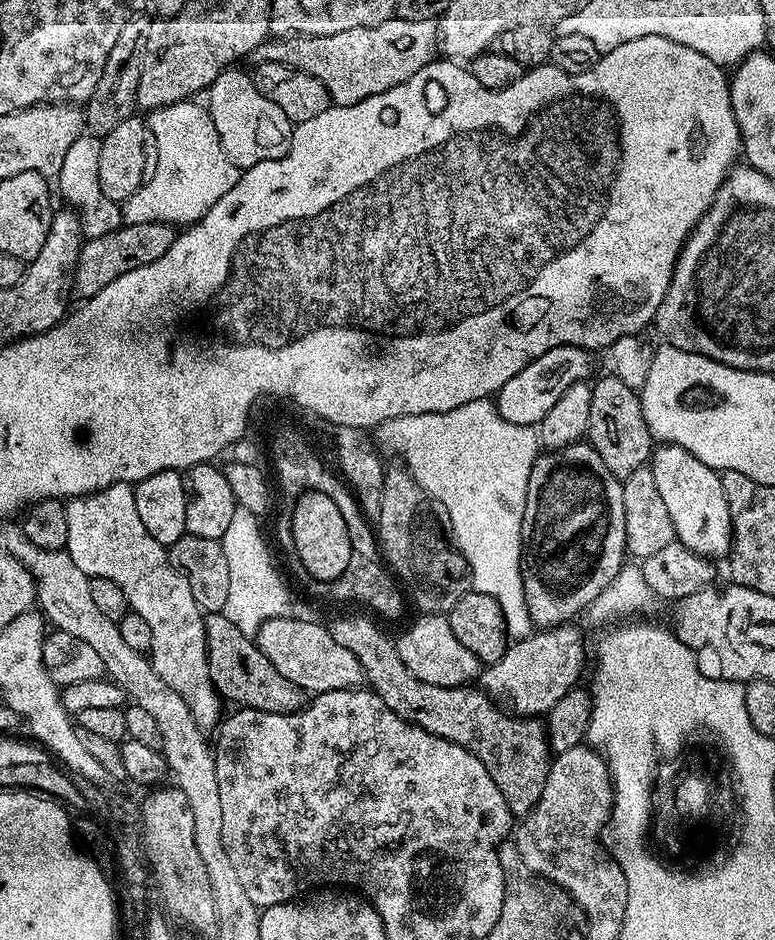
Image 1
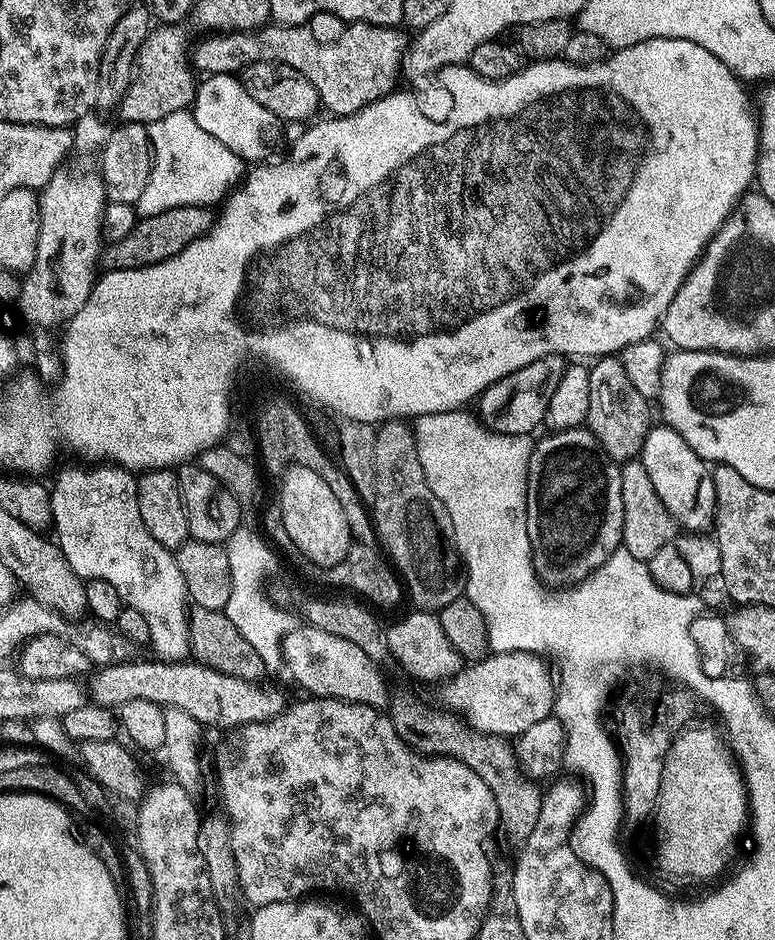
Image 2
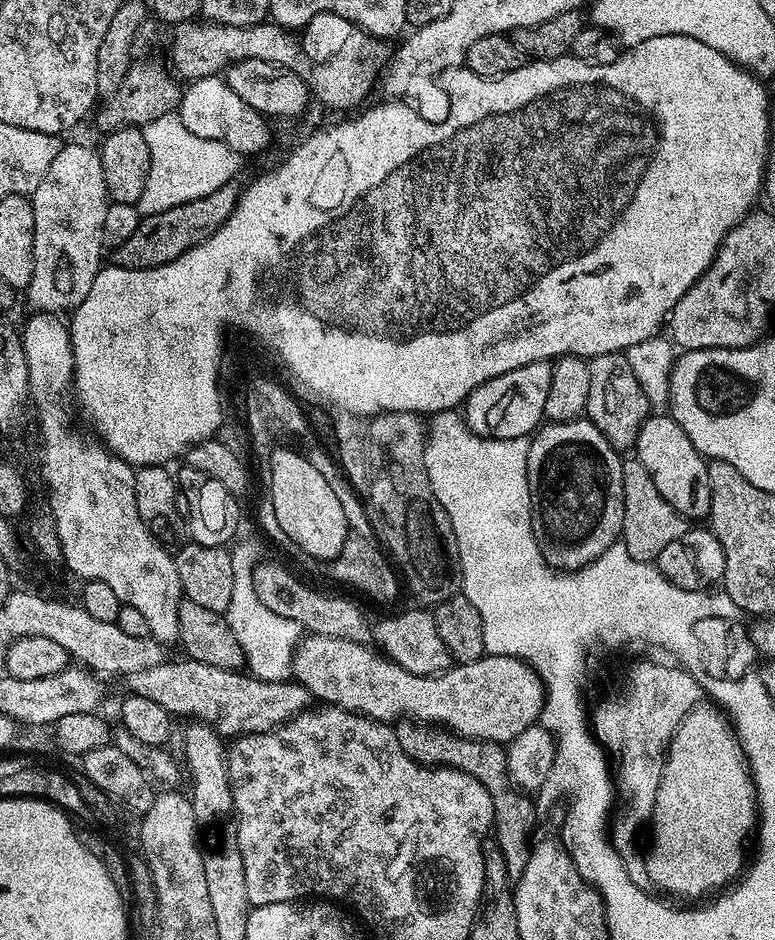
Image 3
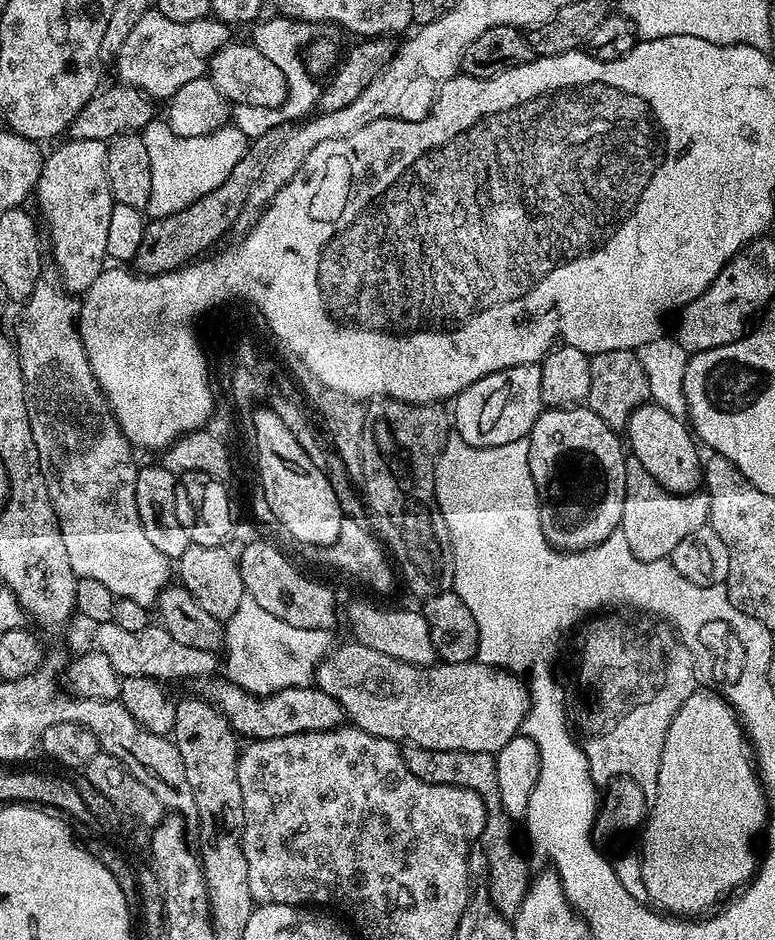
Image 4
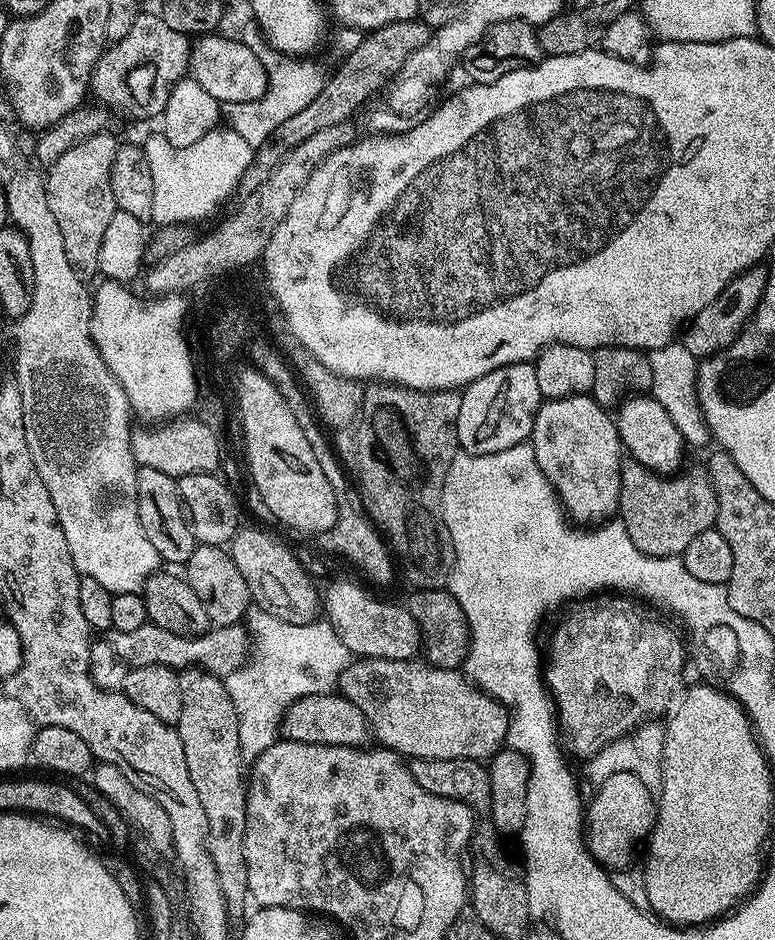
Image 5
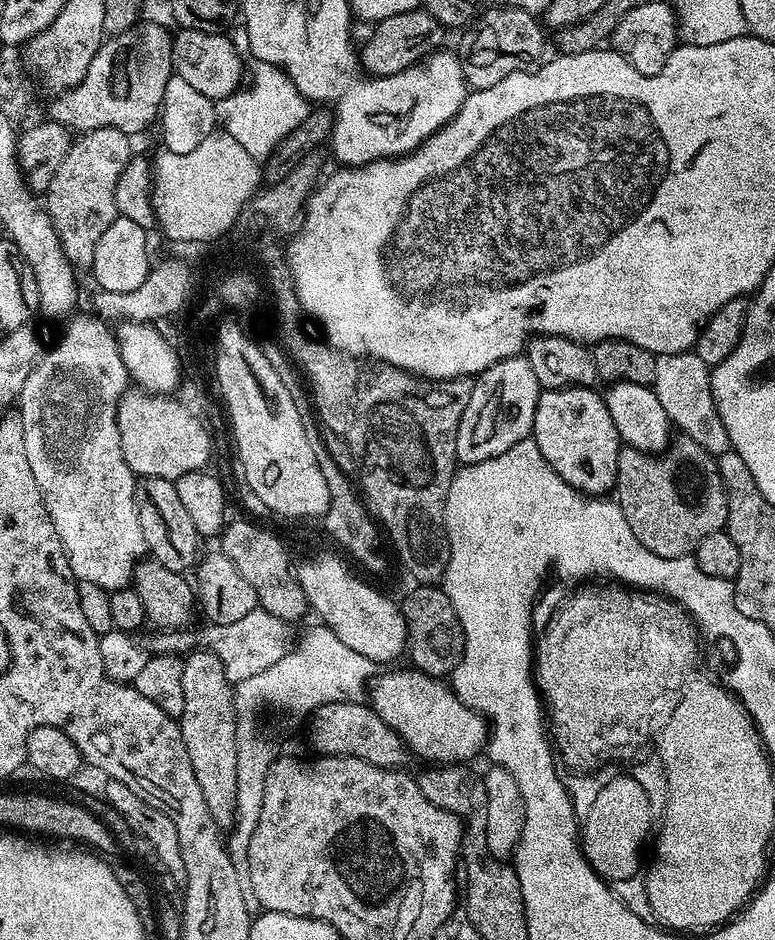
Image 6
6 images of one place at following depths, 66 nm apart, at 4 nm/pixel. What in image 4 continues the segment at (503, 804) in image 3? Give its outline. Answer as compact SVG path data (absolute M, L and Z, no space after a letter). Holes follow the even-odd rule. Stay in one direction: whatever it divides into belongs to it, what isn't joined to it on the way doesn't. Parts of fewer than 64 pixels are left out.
M404 744L402 748L404 761L410 770L422 782L431 784L461 784L464 788L474 790L482 798L488 811L482 845L488 855L488 864L492 869L488 872L486 883L492 905L509 918L515 917L527 896L530 885L528 876L528 860L516 849L516 840L512 837L514 821L506 814L502 806L502 798L498 794L498 770L496 758L490 752L451 752L450 750L426 750L417 744Z

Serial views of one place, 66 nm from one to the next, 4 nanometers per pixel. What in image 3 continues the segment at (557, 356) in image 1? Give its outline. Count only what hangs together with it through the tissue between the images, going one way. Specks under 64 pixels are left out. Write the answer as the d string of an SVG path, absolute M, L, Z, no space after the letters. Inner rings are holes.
M539 360L482 382L482 386L468 395L462 408L470 431L489 440L531 437L545 419L546 394L550 394L552 369L553 365L549 361Z

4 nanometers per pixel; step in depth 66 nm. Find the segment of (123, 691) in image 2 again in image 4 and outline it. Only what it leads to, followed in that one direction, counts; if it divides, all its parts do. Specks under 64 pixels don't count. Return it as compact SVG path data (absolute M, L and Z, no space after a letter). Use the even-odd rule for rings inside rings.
M227 678L216 679L209 679L205 683L209 684L205 686L203 695L228 719L237 737L247 738L249 741L286 738L299 732L321 732L341 727L346 720L341 704L315 686L283 688L269 696L258 697L242 690Z

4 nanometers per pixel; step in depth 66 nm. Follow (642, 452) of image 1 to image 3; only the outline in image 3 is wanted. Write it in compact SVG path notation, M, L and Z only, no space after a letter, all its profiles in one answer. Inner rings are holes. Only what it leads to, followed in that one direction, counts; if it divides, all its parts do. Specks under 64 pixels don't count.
M611 352L593 356L588 360L588 369L590 398L586 409L587 419L602 430L610 446L617 450L635 449L638 434L650 415L650 405L646 394L642 394L642 386L638 386L638 378L634 378L634 370L630 370L627 355L624 352Z

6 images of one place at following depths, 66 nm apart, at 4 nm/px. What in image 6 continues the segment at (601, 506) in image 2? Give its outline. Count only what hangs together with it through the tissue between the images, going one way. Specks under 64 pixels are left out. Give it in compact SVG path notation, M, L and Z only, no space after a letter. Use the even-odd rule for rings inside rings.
M595 387L590 388L549 388L541 391L540 401L534 410L534 426L531 439L536 441L538 450L542 450L542 458L550 462L550 466L569 486L588 498L600 498L611 493L616 486L618 474L618 454L622 441L614 426L614 418L610 418L610 410L606 406L603 395Z

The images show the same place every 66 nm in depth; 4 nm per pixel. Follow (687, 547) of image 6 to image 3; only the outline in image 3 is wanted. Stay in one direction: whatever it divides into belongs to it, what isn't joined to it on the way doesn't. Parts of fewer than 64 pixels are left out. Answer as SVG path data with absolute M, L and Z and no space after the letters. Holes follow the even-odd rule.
M631 459L624 460L624 477L622 478L622 486L624 487L624 531L622 533L622 543L626 546L626 550L630 550L630 558L645 562L655 562L658 554L662 554L662 550L668 543L684 537L690 524L681 512L674 510L674 506L670 506L666 502L666 498L662 498L662 494L658 494L658 486L654 486L654 478L650 478L646 466L642 466L640 459Z

